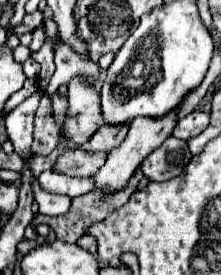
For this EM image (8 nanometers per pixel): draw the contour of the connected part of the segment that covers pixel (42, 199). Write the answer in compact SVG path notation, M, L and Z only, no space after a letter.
M34 179L34 201L40 205L42 215L64 215L70 207L70 199L66 195L56 195L56 193L46 193L40 189L38 181Z

